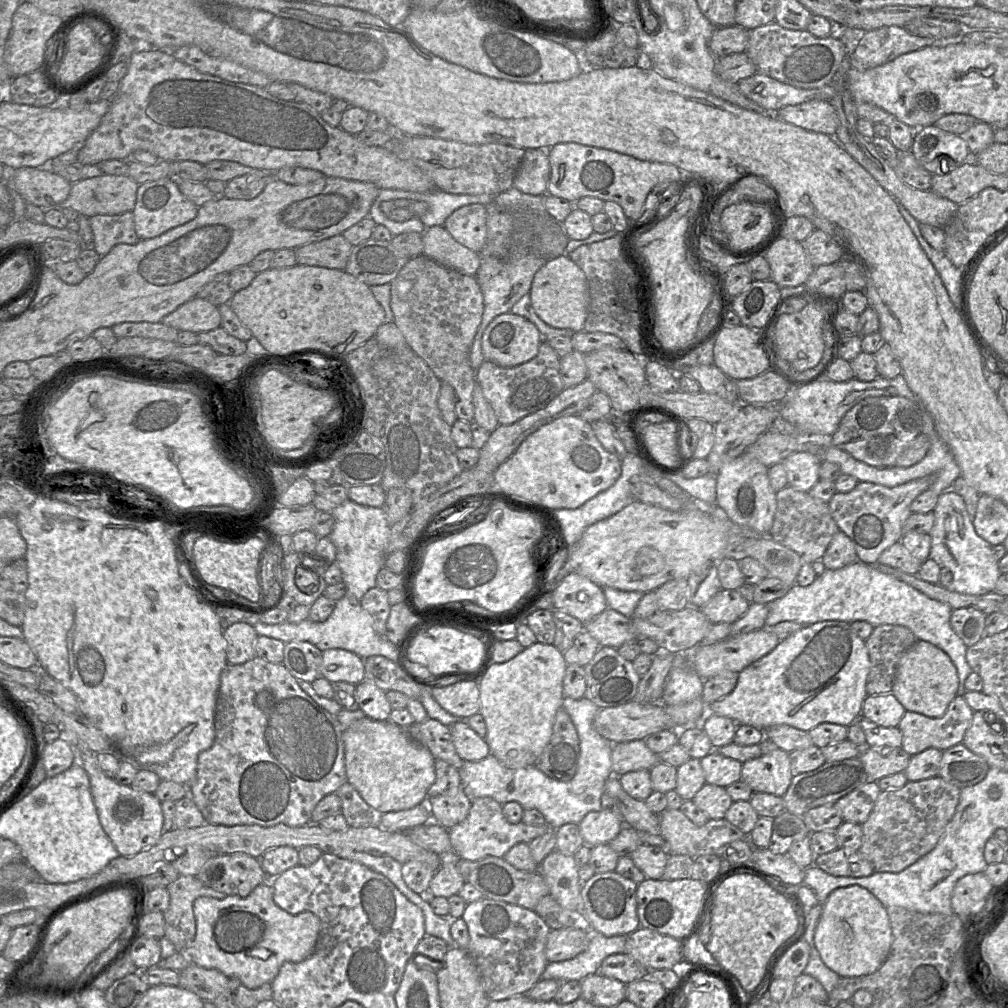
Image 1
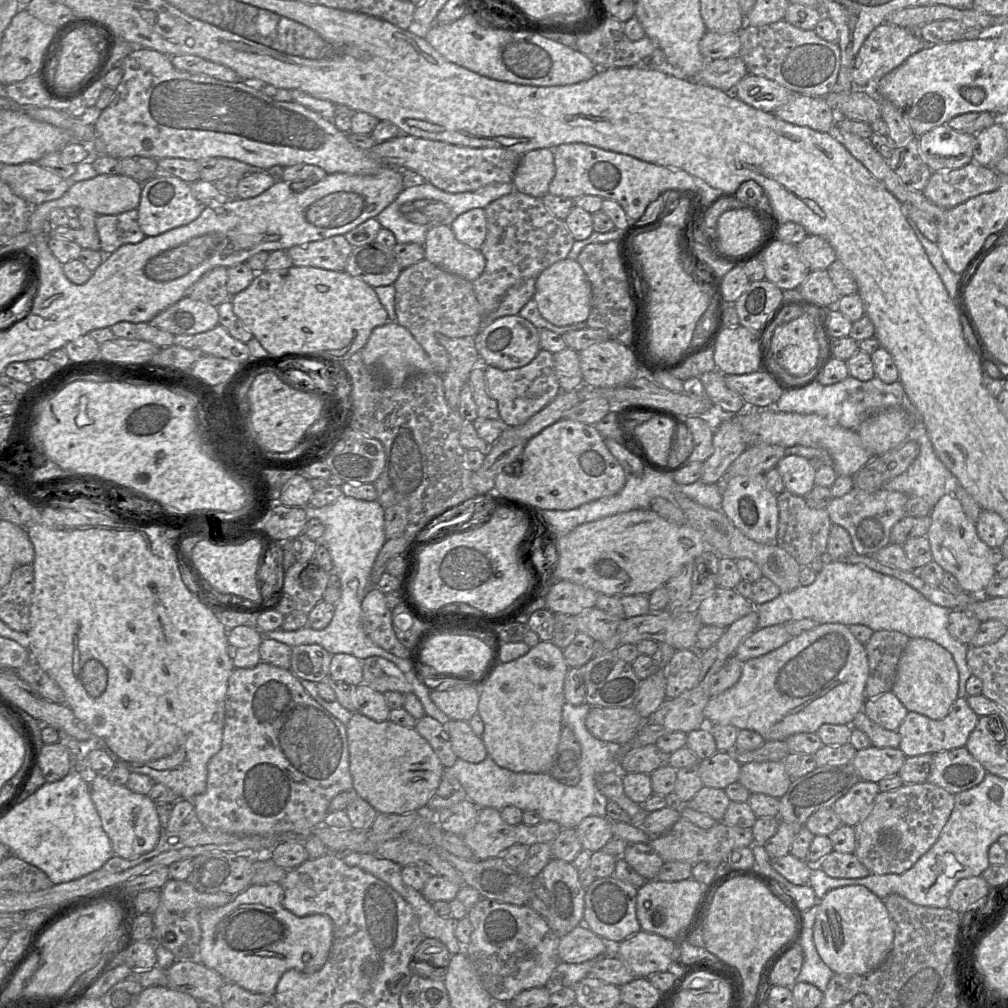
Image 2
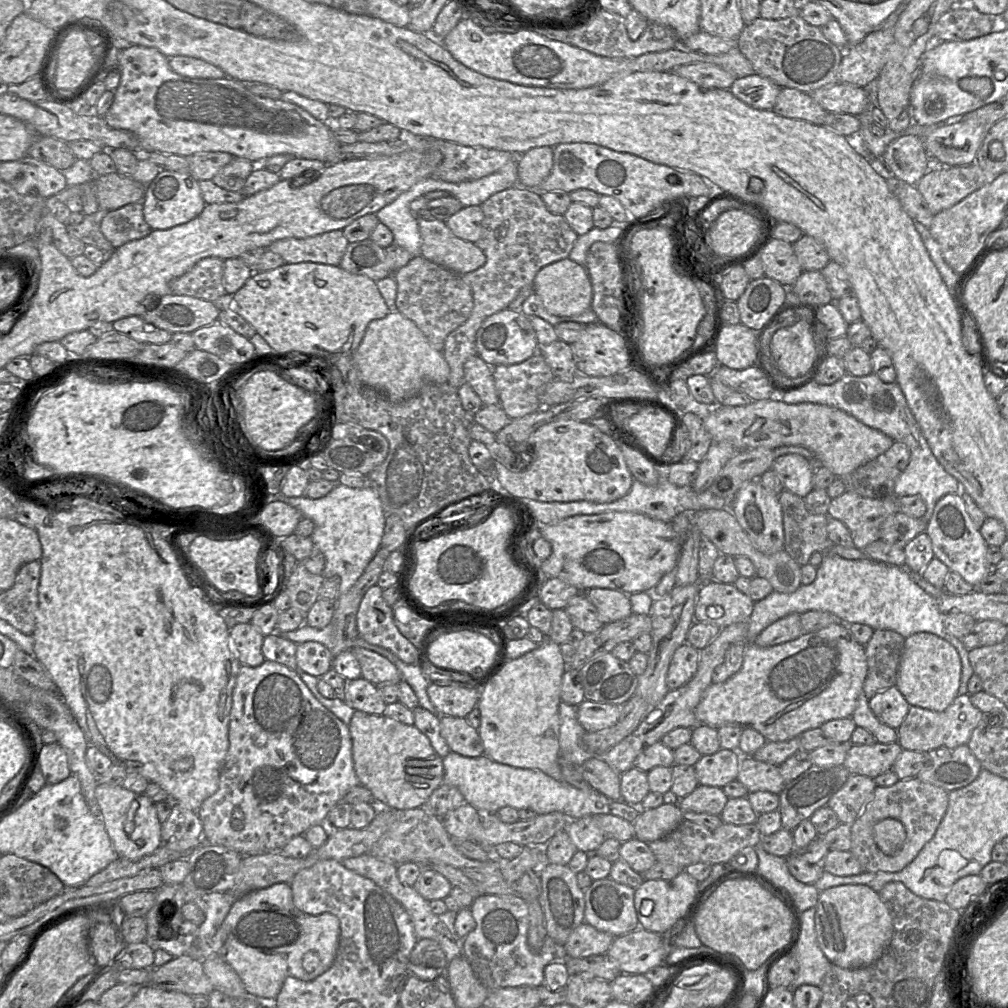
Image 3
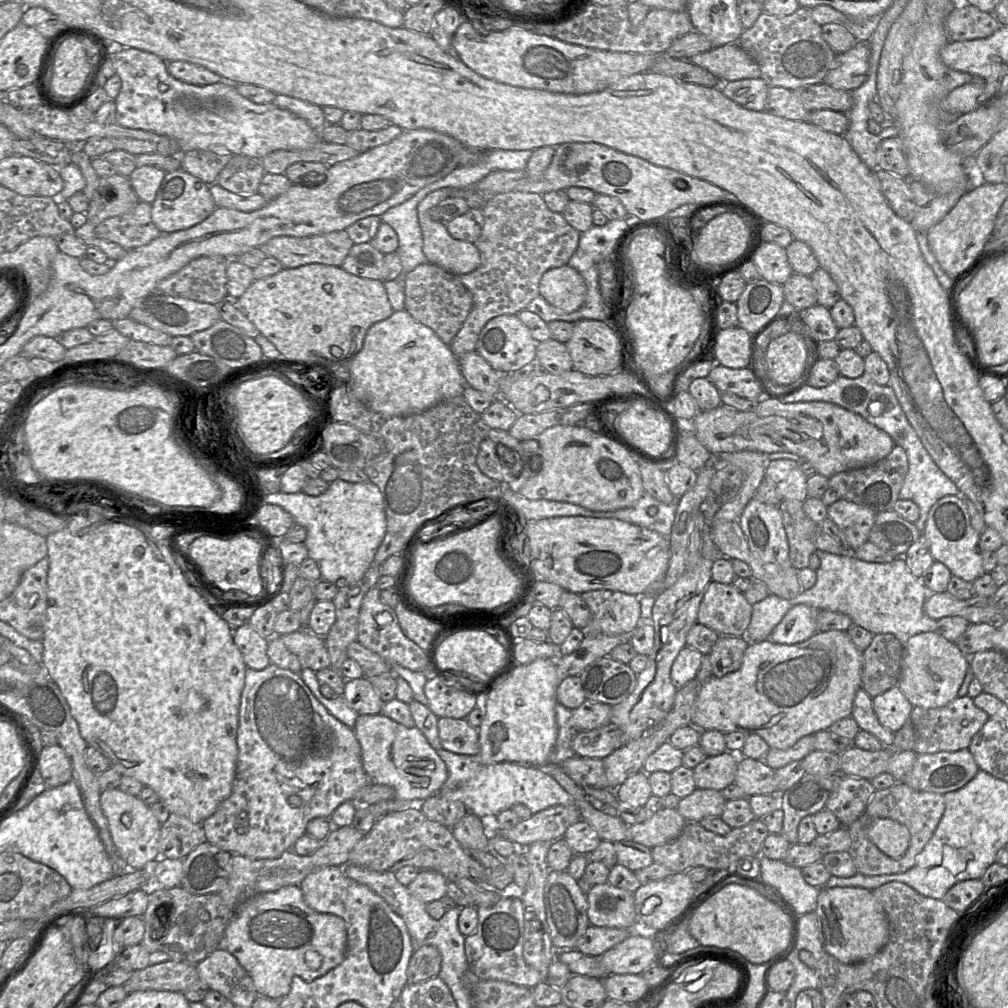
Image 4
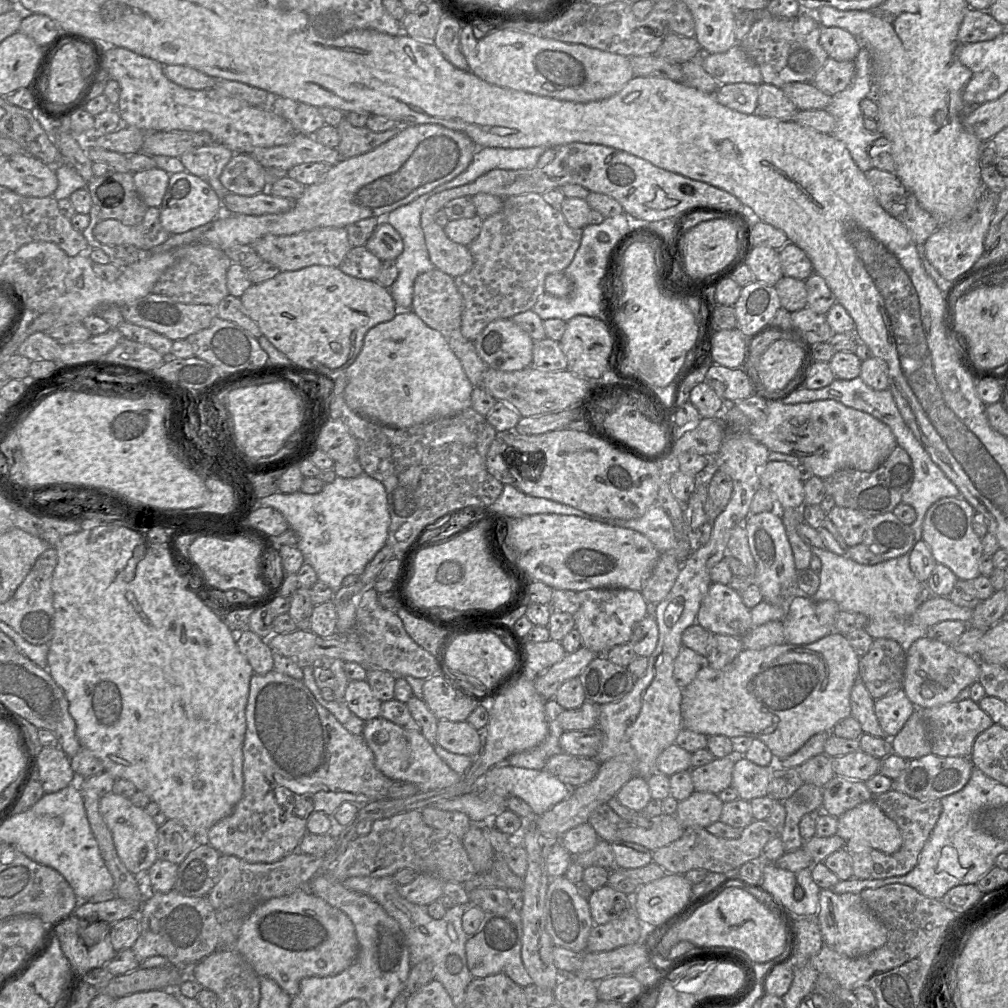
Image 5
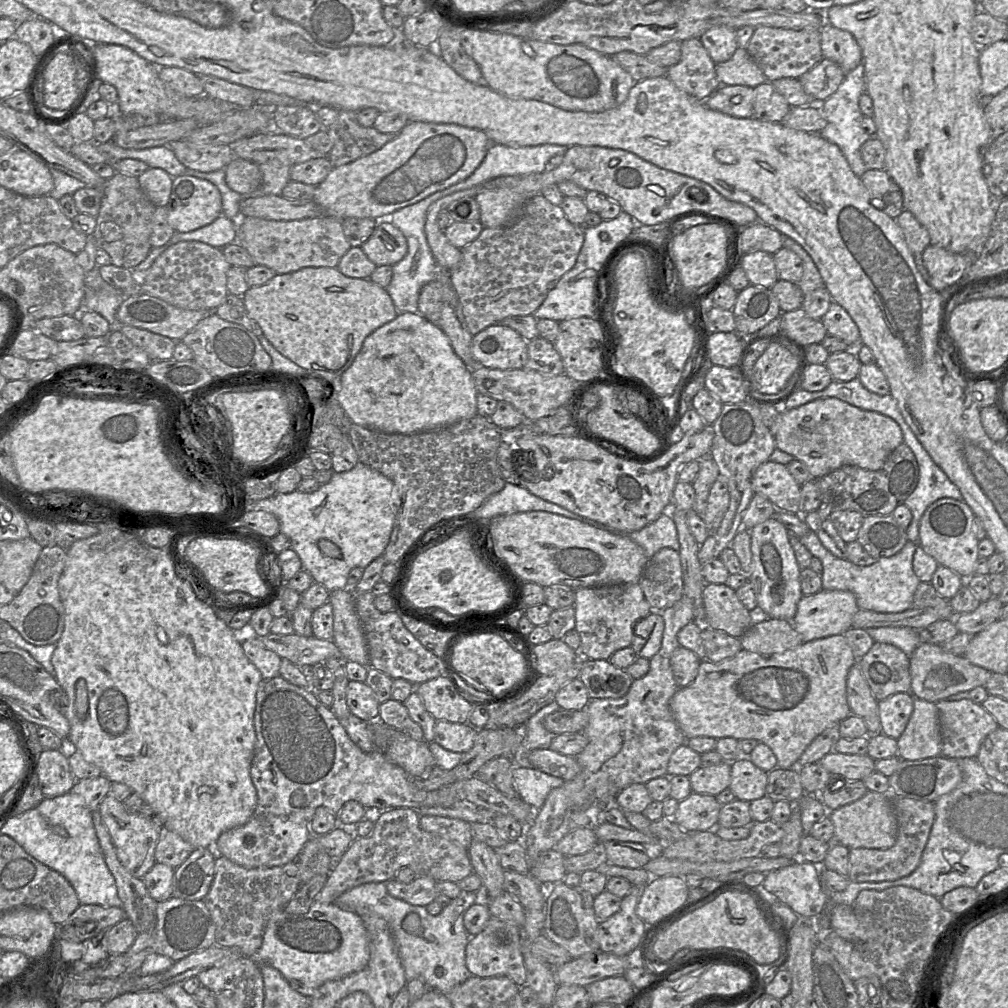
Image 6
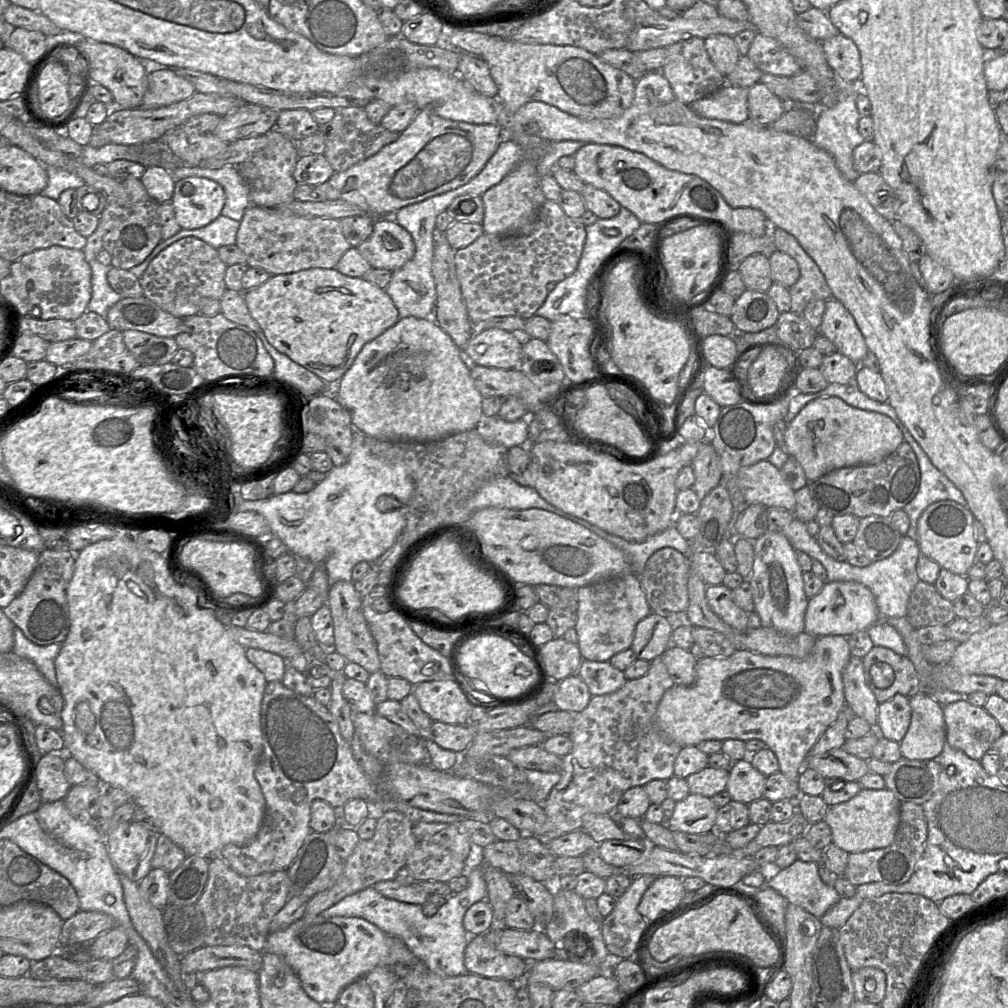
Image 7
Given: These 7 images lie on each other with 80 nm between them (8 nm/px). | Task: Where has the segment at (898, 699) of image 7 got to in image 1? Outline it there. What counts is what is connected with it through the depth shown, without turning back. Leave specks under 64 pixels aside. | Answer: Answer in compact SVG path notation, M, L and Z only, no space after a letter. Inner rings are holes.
M892 694L868 695L861 716L882 727L897 727L905 714L903 705Z

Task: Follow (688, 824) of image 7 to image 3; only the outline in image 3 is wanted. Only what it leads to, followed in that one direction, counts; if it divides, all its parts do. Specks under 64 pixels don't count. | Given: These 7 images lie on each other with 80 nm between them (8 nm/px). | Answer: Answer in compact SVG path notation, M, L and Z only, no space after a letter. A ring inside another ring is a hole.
M699 784L689 795L680 800L679 808L683 812L720 815L728 799L722 788Z

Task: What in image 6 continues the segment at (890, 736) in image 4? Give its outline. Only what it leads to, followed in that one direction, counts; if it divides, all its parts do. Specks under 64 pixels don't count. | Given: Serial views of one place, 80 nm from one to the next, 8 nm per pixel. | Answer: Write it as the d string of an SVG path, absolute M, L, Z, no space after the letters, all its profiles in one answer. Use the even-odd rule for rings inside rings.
M858 661L850 668L847 675L847 701L851 714L865 722L870 735L881 733L878 701L873 696Z

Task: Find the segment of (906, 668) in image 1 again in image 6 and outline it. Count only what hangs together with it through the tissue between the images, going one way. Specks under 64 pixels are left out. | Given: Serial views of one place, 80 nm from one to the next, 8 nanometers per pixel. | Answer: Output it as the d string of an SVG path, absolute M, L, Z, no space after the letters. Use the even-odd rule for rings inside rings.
M922 642L909 658L911 694L914 698L932 703L945 700L960 692L969 692L978 686L985 687L992 674L992 672L970 663L964 655L956 656L945 652L938 644Z

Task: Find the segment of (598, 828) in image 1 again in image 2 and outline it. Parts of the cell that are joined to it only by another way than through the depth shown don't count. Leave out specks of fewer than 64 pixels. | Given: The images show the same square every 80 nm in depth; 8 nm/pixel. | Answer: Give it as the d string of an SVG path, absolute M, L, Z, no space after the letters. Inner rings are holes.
M589 816L575 828L582 848L590 851L602 850L613 838L611 822L606 816Z

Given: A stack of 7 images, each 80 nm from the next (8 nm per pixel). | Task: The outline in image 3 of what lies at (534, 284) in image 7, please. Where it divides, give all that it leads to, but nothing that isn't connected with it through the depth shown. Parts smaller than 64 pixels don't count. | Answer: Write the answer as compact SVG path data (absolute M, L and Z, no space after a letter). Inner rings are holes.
M520 185L496 192L486 199L481 207L484 213L482 234L475 244L484 252L486 261L478 269L461 275L463 281L472 290L474 306L469 318L447 335L443 349L444 358L450 368L447 383L456 389L464 382L466 361L477 355L476 335L483 321L490 315L508 308L522 288L532 287L534 278L541 268L568 258L578 237L563 215L554 214L548 210L538 192Z

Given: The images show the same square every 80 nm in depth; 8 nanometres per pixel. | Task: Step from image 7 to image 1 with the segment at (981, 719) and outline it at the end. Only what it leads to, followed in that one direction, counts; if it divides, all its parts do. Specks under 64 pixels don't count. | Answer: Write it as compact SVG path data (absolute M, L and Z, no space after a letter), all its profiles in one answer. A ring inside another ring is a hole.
M956 696L948 705L945 714L940 718L932 718L920 713L906 711L899 725L902 733L902 749L913 756L928 748L947 750L963 742L964 735L971 725L974 711L963 696Z

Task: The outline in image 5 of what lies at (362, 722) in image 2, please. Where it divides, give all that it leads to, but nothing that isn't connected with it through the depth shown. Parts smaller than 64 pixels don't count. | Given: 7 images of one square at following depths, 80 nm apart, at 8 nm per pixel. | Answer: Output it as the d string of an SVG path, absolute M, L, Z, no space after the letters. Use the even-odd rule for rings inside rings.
M378 716L365 721L362 737L373 752L375 766L379 771L391 780L416 784L420 792L449 787L462 777L437 755L434 746L420 731L403 728Z

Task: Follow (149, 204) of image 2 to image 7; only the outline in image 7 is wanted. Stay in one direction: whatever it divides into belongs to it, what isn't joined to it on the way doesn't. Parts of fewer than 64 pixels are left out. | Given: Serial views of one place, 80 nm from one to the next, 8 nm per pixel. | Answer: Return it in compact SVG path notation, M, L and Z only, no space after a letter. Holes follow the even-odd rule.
M187 177L175 183L171 203L181 229L198 229L222 215L226 194L214 180Z

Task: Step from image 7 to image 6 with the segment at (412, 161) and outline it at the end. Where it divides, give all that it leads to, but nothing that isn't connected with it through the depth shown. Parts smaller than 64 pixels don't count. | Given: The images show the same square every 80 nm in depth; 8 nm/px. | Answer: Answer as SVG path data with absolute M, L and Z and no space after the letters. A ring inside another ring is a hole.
M412 120L412 121L409 121L399 133L397 133L394 139L384 144L378 150L368 155L362 156L350 163L337 166L337 167L333 167L333 169L330 171L327 177L319 185L316 186L313 201L321 208L324 214L321 216L330 216L330 217L340 219L340 220L343 220L349 217L373 218L377 221L380 221L382 219L389 219L390 215L394 211L400 208L403 208L405 206L414 204L437 191L443 190L451 185L454 185L460 181L465 180L481 164L481 162L485 158L485 155L487 153L487 150L490 144L491 142L489 138L487 137L487 135L485 134L485 132L479 129L469 128L469 127L461 126L458 124L434 123L434 122Z

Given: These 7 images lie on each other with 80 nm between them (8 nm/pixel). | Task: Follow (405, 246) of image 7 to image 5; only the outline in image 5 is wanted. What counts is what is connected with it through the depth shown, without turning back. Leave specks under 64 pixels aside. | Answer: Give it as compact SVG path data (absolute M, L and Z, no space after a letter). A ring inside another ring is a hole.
M384 219L364 244L381 261L395 260L403 251L403 240L398 231Z

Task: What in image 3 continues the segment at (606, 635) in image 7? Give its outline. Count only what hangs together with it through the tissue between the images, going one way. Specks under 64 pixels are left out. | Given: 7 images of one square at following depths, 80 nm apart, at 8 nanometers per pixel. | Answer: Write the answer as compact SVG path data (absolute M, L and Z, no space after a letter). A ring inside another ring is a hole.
M591 588L582 593L585 593L588 600L596 607L599 619L604 625L632 614L630 599L623 592L606 588Z

